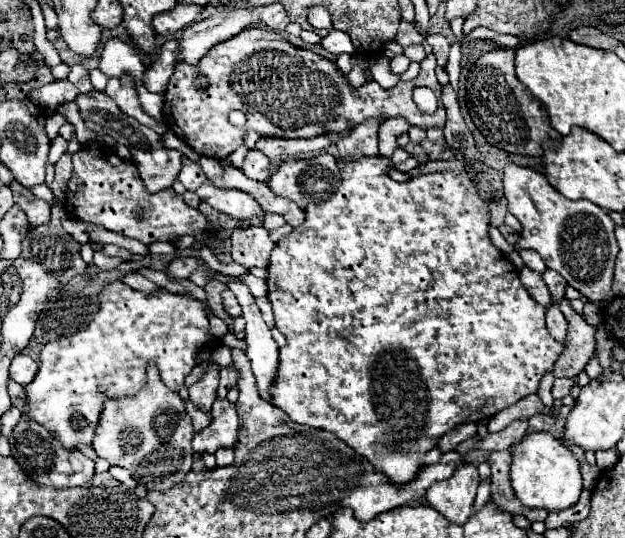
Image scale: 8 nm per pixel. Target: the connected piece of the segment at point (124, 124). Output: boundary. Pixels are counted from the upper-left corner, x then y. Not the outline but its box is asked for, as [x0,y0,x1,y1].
[75,92,183,194]

